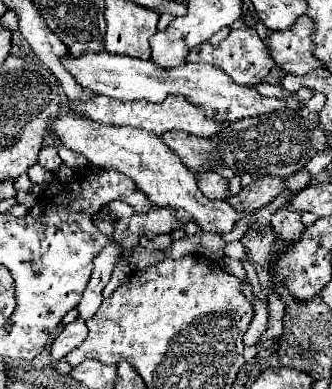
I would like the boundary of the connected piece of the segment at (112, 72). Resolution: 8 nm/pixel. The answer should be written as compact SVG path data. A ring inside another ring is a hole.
M87 53L83 57L69 57L65 59L65 67L73 77L77 79L79 85L99 93L107 95L119 101L133 101L133 99L145 99L145 101L163 101L167 95L185 95L189 101L195 105L201 105L207 113L207 117L219 119L219 121L237 121L243 117L255 117L261 113L271 113L275 109L291 107L297 109L299 101L295 97L289 99L267 99L259 95L253 87L247 85L237 85L221 73L221 69L213 65L197 65L197 63L187 63L179 65L175 69L161 69L157 67L151 59L143 61L137 57L129 55L113 55L113 53Z

